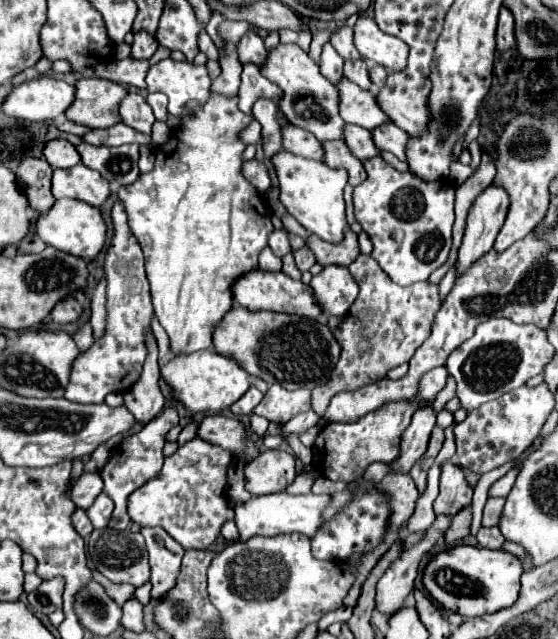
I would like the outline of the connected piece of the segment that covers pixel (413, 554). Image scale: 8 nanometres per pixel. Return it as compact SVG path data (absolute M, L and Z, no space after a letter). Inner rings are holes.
M437 516L435 524L427 530L425 540L405 550L401 558L389 566L389 570L377 582L377 596L375 596L377 612L389 616L403 606L407 594L413 590L413 582L417 578L417 568L421 558L435 546L437 538L441 536L441 532L447 530L447 526L449 526L449 516Z

